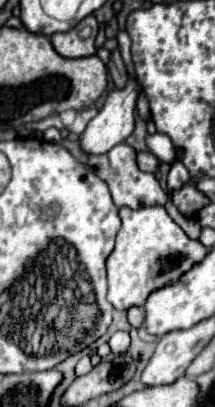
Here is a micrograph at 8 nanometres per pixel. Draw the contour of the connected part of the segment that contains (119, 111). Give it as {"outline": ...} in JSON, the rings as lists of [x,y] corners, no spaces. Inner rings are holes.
{"outline":[[[128,81],[124,89],[114,89],[108,95],[104,107],[80,135],[80,147],[86,155],[104,155],[112,147],[126,141],[134,129],[136,95],[136,81]]]}

